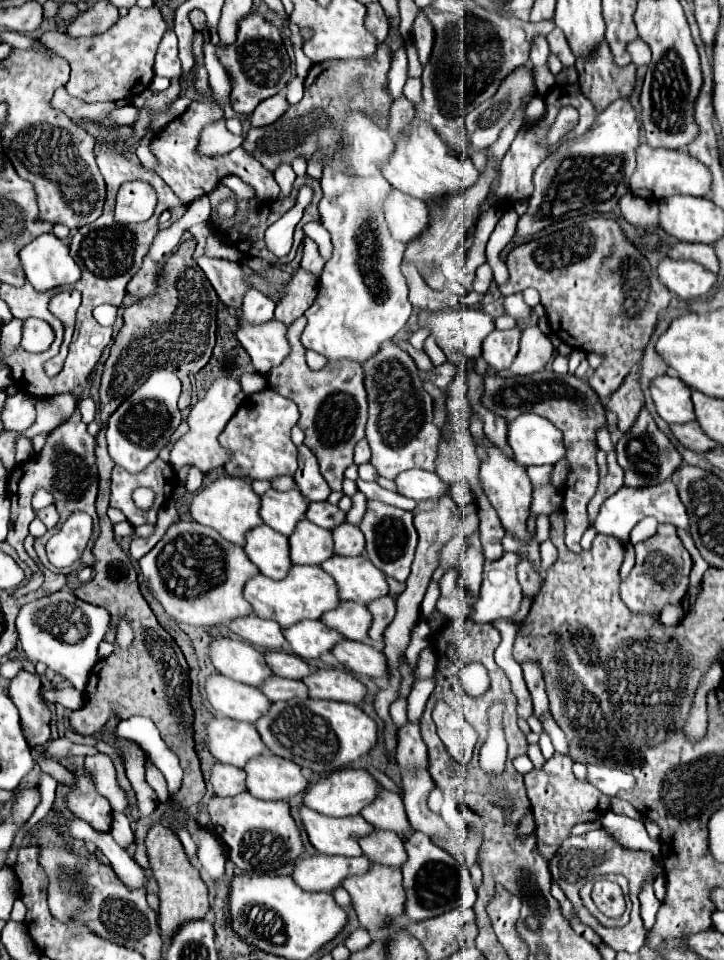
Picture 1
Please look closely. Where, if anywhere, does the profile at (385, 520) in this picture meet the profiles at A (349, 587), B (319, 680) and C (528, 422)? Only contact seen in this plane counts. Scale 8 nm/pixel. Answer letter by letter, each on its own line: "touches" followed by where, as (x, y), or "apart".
A: touches (375, 566)
B: apart
C: apart

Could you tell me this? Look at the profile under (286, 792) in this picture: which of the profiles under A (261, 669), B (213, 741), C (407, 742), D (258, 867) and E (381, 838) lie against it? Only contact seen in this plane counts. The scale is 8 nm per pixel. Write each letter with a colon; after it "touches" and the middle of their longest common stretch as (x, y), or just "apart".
A: apart
B: touches (254, 757)
C: apart
D: touches (264, 799)
E: apart

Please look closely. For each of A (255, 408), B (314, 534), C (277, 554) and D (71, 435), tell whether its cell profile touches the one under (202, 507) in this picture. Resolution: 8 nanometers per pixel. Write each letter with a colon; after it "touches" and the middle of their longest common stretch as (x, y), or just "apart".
A: touches (236, 476)
B: apart
C: touches (247, 531)
D: apart

